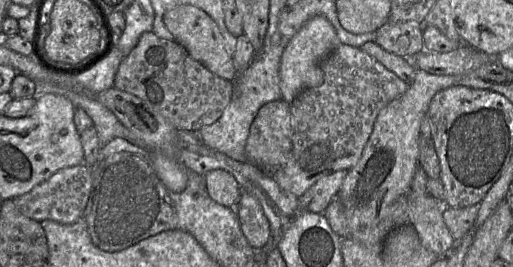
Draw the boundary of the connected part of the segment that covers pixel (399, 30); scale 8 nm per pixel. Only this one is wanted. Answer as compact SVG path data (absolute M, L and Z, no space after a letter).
M388 20L376 31L375 42L384 50L403 58L412 59L424 49L423 25Z

